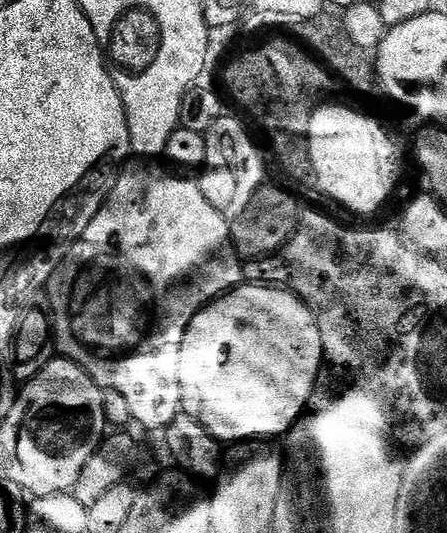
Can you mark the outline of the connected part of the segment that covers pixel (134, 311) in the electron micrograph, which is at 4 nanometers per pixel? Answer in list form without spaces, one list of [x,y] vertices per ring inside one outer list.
[[[139,163],[143,165],[128,164],[126,168],[116,177],[105,203],[93,215],[89,227],[76,239],[74,245],[67,251],[67,256],[59,264],[59,270],[51,276],[49,290],[51,289],[50,316],[53,318],[53,336],[58,352],[69,361],[76,361],[88,375],[94,379],[100,389],[113,389],[120,392],[125,400],[129,402],[132,422],[137,426],[144,425],[147,429],[159,429],[166,431],[169,423],[177,419],[182,410],[183,400],[181,399],[181,343],[185,343],[185,331],[189,323],[199,314],[205,306],[210,305],[224,293],[237,286],[244,284],[243,265],[238,253],[235,251],[235,244],[231,242],[232,222],[201,195],[201,187],[198,180],[186,181],[178,172],[166,173],[159,163]]]

